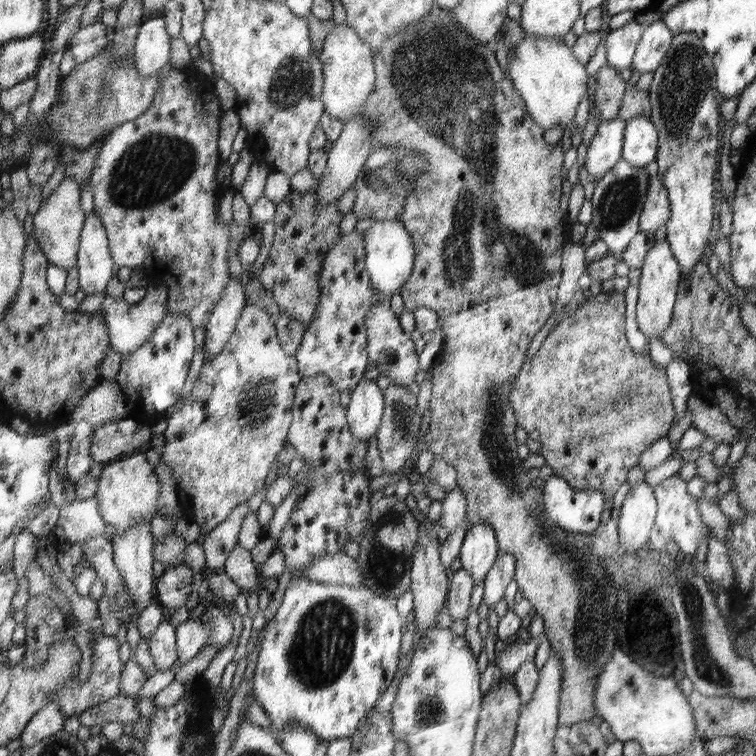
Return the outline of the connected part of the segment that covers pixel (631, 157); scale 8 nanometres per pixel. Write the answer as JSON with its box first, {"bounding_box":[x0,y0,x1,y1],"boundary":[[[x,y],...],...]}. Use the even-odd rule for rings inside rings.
{"bounding_box":[622,116,660,168],"boundary":[[[636,116],[624,119],[624,142],[622,142],[622,159],[633,166],[649,168],[657,160],[657,148],[660,131],[653,119]]]}

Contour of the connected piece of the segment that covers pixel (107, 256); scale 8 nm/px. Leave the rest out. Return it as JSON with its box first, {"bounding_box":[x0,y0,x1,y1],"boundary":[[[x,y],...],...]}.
{"bounding_box":[78,212,114,295],"boundary":[[[90,212],[81,234],[78,258],[79,288],[87,295],[106,291],[108,281],[114,274],[113,259],[109,248],[108,232],[101,219]]]}

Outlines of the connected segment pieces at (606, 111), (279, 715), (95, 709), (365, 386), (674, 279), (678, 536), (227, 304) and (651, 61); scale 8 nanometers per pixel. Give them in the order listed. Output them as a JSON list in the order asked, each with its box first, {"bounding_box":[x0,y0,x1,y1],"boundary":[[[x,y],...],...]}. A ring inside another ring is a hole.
[{"bounding_box":[594,63,627,120],"boundary":[[[608,63],[602,65],[596,74],[594,102],[602,113],[602,120],[618,117],[618,111],[627,88],[627,82],[614,67]]]},{"bounding_box":[251,577,402,743],"boundary":[[[294,577],[290,580],[290,584],[284,594],[282,594],[282,602],[272,618],[264,621],[261,629],[264,629],[264,638],[260,644],[260,652],[258,652],[258,663],[252,678],[251,688],[253,697],[258,705],[264,708],[266,715],[272,720],[271,732],[276,734],[285,727],[302,726],[309,728],[317,735],[317,738],[324,739],[326,743],[337,741],[338,739],[350,739],[350,736],[356,732],[358,722],[362,720],[362,716],[366,716],[366,712],[370,712],[376,704],[376,700],[388,688],[394,672],[396,672],[396,664],[400,658],[400,638],[402,638],[402,616],[398,614],[397,602],[394,597],[379,595],[369,586],[348,586],[338,584],[324,584],[308,580],[306,577]]]},{"bounding_box":[79,696,141,728],"boundary":[[[112,696],[82,712],[79,716],[82,725],[90,728],[96,725],[117,722],[122,725],[133,724],[141,718],[136,707],[136,698],[128,696]]]},{"bounding_box":[346,377,385,441],"boundary":[[[362,377],[362,381],[358,381],[357,388],[352,389],[350,393],[351,399],[346,406],[349,425],[359,439],[366,441],[381,428],[382,410],[385,410],[382,390],[376,379]]]},{"bounding_box":[633,240,681,340],"boundary":[[[664,240],[661,244],[649,247],[640,272],[638,303],[633,313],[634,330],[650,340],[663,336],[672,325],[677,294],[680,292],[681,263],[677,261],[670,244]]]},{"bounding_box":[648,474,706,557],"boundary":[[[678,474],[672,475],[653,487],[653,493],[657,497],[658,510],[656,524],[649,534],[648,547],[652,548],[653,552],[665,552],[668,541],[674,540],[678,545],[679,554],[686,555],[686,557],[694,556],[698,548],[698,538],[706,532],[706,526],[700,518],[696,500],[688,492],[687,482],[682,480]]]},{"bounding_box":[204,278,246,363],"boundary":[[[236,278],[230,280],[226,292],[218,300],[209,322],[205,325],[204,363],[216,357],[216,353],[224,347],[234,332],[237,317],[246,306],[246,294],[242,285]]]},{"bounding_box":[631,19,674,74],"boundary":[[[660,19],[644,25],[631,68],[638,70],[640,74],[654,72],[664,61],[665,54],[673,44],[673,38],[674,32]]]}]

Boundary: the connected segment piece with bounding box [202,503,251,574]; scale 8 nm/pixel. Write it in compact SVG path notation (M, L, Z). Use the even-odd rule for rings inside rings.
M247 503L239 504L230 512L228 518L216 528L205 534L202 544L205 554L206 567L210 567L214 573L224 573L225 560L236 546L238 546L239 530L244 518L251 510Z

